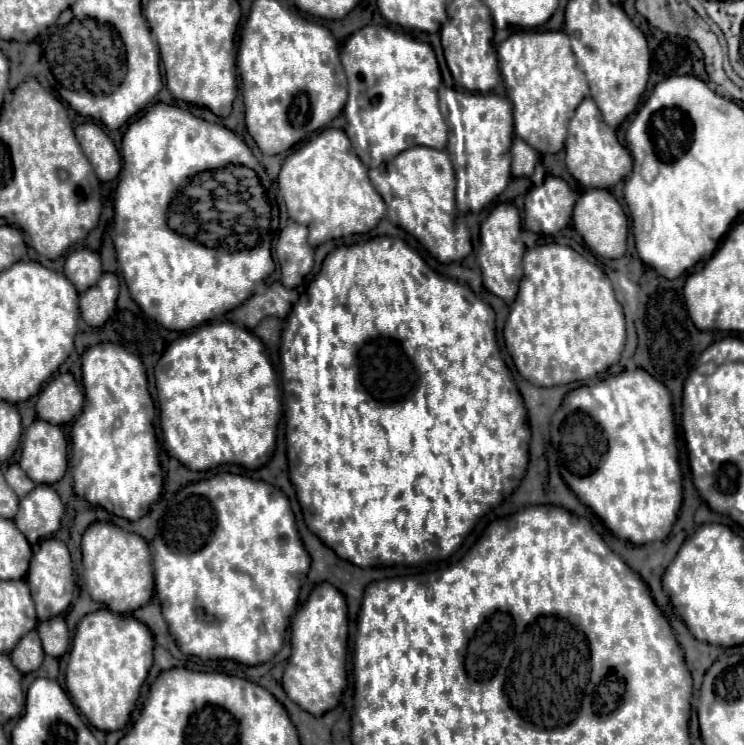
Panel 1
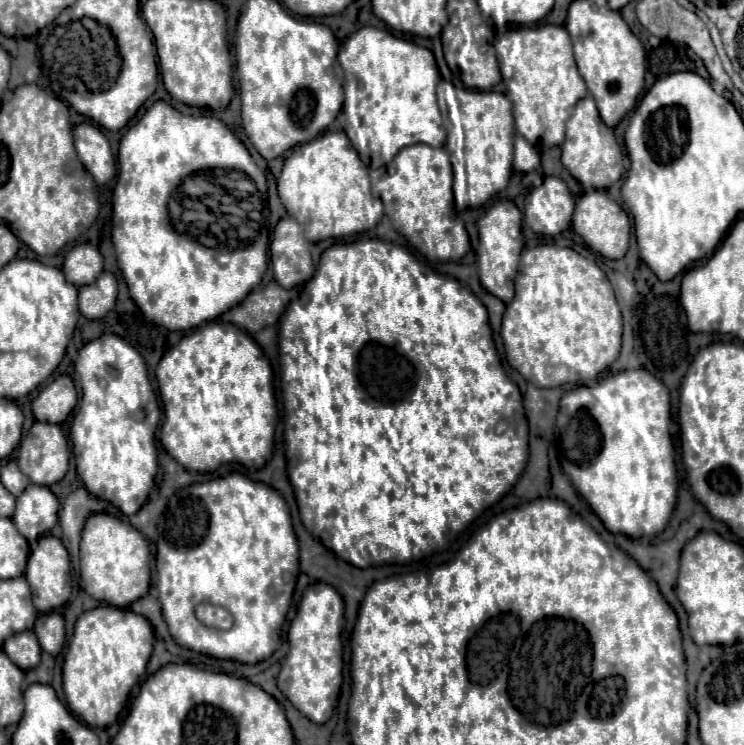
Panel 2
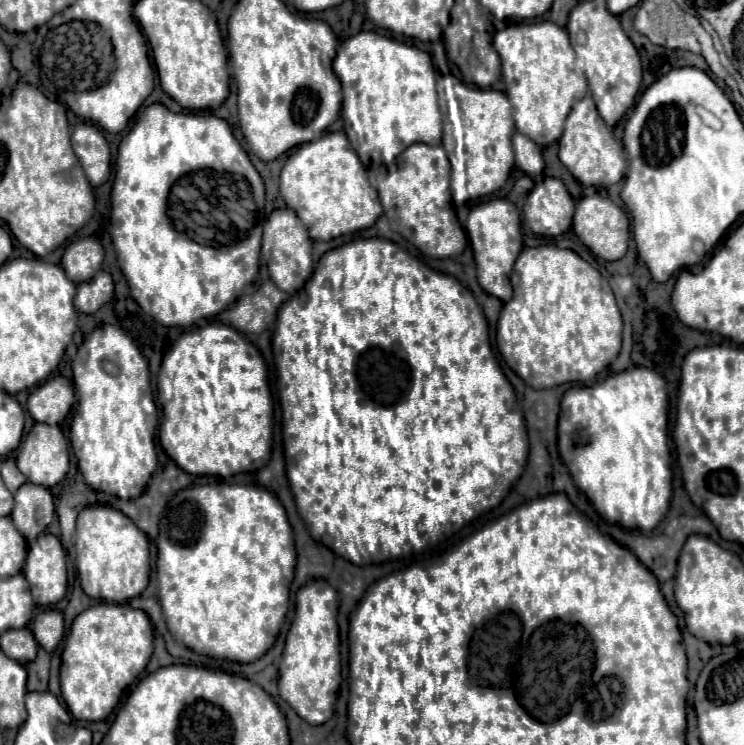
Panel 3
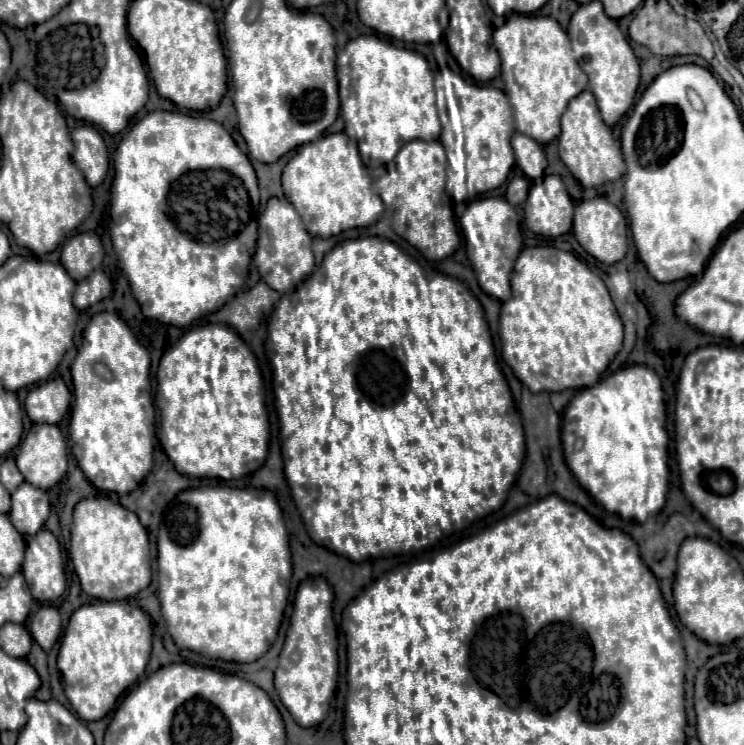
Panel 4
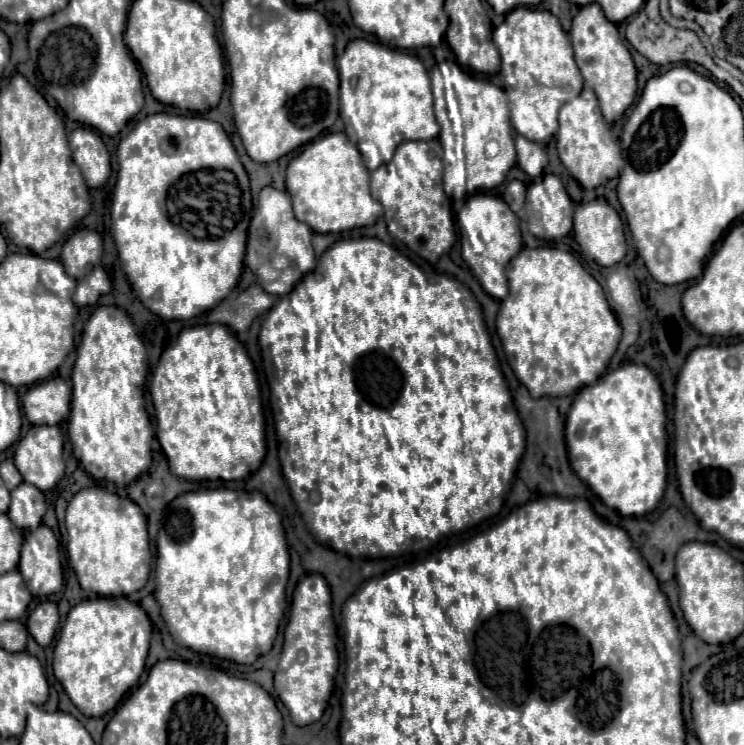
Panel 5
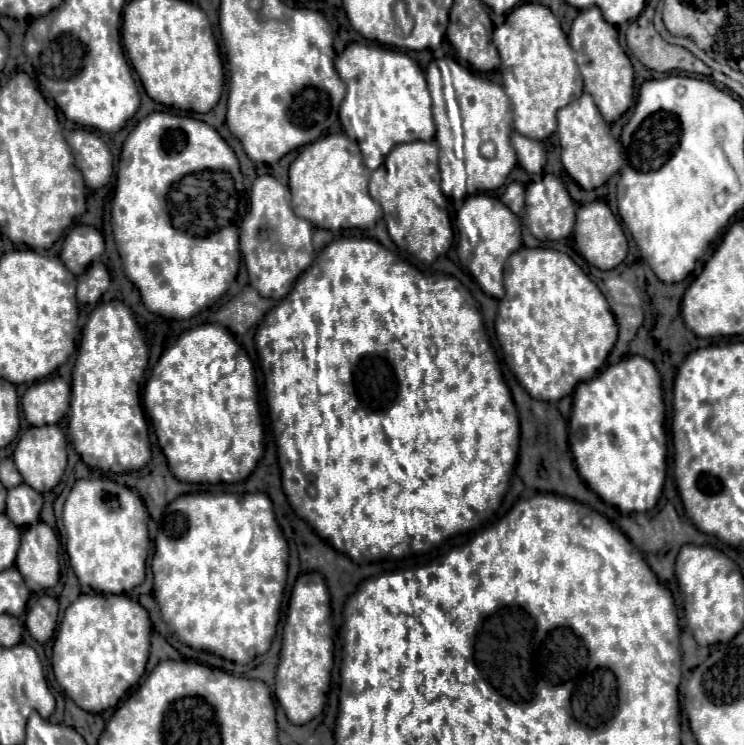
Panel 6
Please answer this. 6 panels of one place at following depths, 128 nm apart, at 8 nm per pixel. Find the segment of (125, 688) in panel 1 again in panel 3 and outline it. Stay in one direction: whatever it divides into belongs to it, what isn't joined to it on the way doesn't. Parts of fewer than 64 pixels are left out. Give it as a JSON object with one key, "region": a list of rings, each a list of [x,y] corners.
{"region":[[[96,604],[80,612],[70,628],[62,652],[62,698],[76,720],[106,720],[124,690],[146,668],[152,656],[152,624],[146,612],[128,604]]]}

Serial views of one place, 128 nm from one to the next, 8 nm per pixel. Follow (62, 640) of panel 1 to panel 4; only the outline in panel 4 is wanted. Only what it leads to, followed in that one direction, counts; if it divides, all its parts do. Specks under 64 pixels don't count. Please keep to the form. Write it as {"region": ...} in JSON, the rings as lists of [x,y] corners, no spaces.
{"region":[[[42,606],[28,622],[28,630],[32,634],[32,638],[42,646],[42,650],[50,650],[54,646],[54,642],[60,636],[60,628],[62,628],[62,620],[60,620],[60,612],[54,606]]]}

